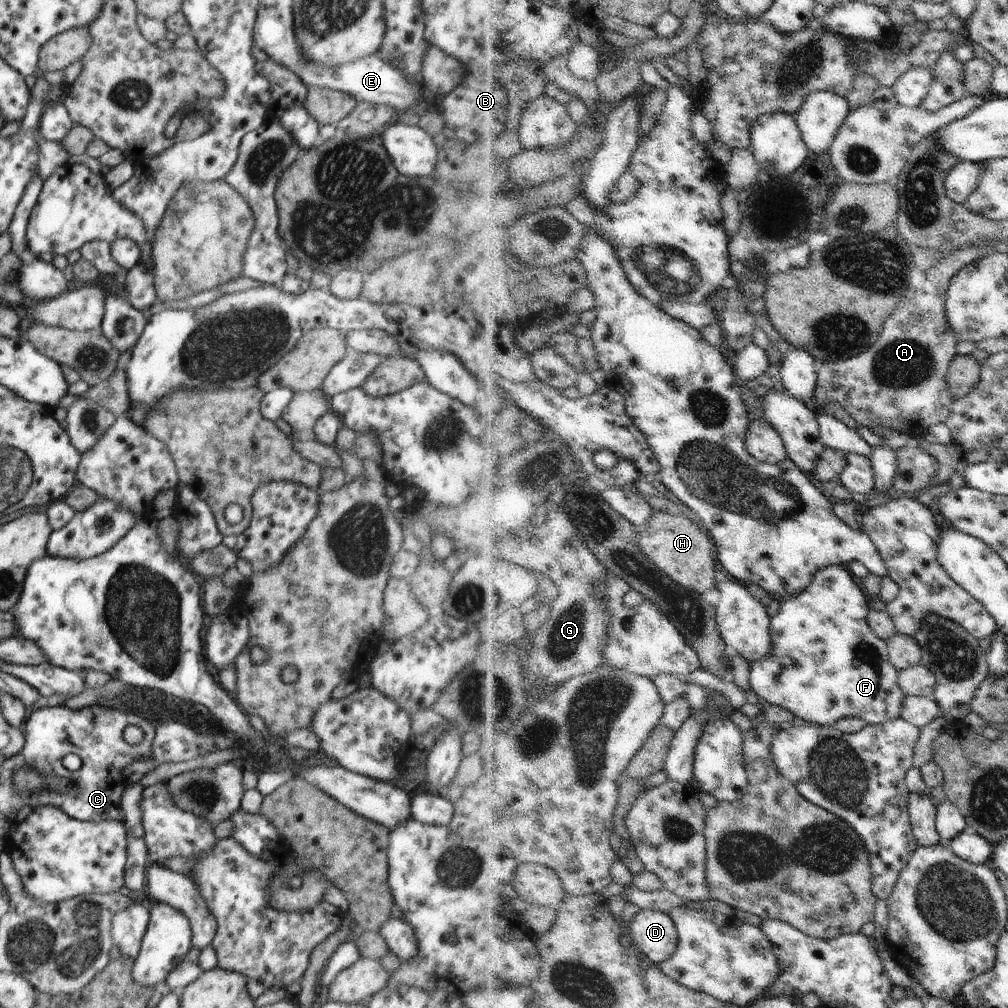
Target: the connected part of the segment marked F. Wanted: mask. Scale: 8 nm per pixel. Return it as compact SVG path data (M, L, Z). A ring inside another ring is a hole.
M832 565L819 570L811 587L802 596L786 600L779 613L772 617L776 652L760 662L750 663L751 688L771 704L822 726L834 726L844 718L861 718L870 725L900 718L909 695L900 684L899 668L891 660L889 641L872 628L872 609L871 600L848 565Z

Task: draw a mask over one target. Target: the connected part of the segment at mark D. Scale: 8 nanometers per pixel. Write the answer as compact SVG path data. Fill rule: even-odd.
M643 909L629 924L633 941L653 963L664 964L679 951L680 932L671 913Z

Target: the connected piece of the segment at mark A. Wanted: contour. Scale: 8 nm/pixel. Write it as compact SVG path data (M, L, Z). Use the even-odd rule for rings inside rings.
M972 246L954 250L952 254L946 255L942 262L938 262L930 272L926 273L927 279L916 289L914 296L910 300L904 300L904 308L887 320L884 336L880 336L880 340L868 352L850 360L823 362L818 371L815 407L823 411L826 403L836 402L860 426L869 426L874 430L885 426L913 438L924 437L931 427L945 423L951 416L952 407L956 402L949 387L949 369L956 358L956 346L960 342L947 317L947 290L950 280L959 270L984 257L986 252L988 248Z

